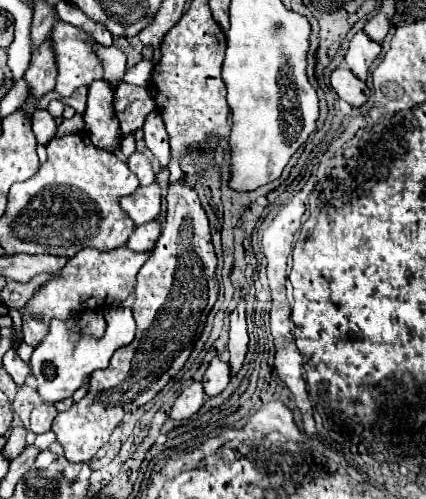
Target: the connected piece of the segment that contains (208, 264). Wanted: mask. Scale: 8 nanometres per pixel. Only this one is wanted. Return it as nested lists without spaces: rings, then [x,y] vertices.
[[[172,184],[168,190],[168,216],[166,216],[166,228],[162,230],[152,256],[148,262],[140,268],[136,276],[136,290],[134,290],[134,302],[132,302],[132,314],[136,320],[136,338],[114,352],[110,366],[106,370],[96,370],[90,378],[90,388],[86,396],[74,404],[70,410],[60,412],[54,418],[52,432],[56,434],[56,440],[64,448],[64,458],[68,462],[90,462],[100,446],[108,442],[112,430],[122,422],[122,416],[138,408],[146,402],[150,402],[184,366],[188,360],[194,342],[200,338],[206,316],[212,310],[216,296],[218,296],[218,280],[216,280],[216,254],[210,240],[210,228],[206,212],[200,206],[200,200],[192,188],[186,188],[184,184]]]

